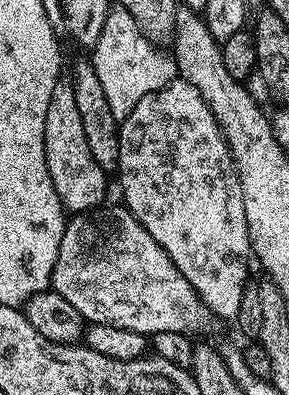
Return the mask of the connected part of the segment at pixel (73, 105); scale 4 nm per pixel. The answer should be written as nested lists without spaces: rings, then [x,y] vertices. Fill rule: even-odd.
[[[61,77],[57,85],[53,85],[53,97],[49,97],[49,109],[45,113],[45,161],[49,165],[52,188],[57,189],[56,196],[68,212],[83,213],[86,207],[102,201],[109,175],[97,165],[97,161],[93,161],[93,153],[89,153],[89,145],[85,145],[81,112],[77,109],[77,97],[67,77]]]

